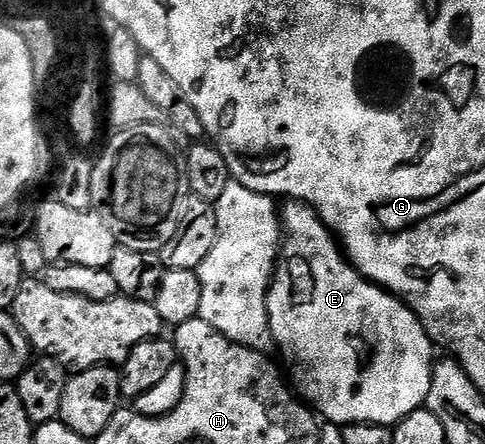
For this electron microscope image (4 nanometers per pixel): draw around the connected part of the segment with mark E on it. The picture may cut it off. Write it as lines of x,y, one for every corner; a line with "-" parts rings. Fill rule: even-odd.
284,204
281,224
285,236
271,279
271,290
267,292
267,314
272,342
291,360
290,380
298,396
324,422
342,426
373,423
394,427
413,411
424,408
437,353
415,312
394,293
368,281
347,260
340,242
311,206

